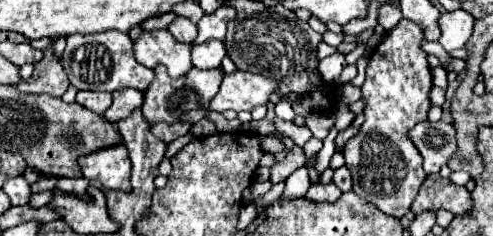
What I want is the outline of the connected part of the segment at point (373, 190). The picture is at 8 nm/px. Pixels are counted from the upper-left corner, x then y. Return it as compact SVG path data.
M401 19L383 35L381 43L369 57L367 77L361 87L361 99L365 101L365 123L343 149L345 165L353 177L353 191L371 201L385 215L397 219L411 209L411 203L427 177L423 171L421 153L409 137L409 131L417 123L427 121L427 113L431 109L429 93L433 89L433 77L427 63L427 53L421 49L421 41L421 29L407 19Z

